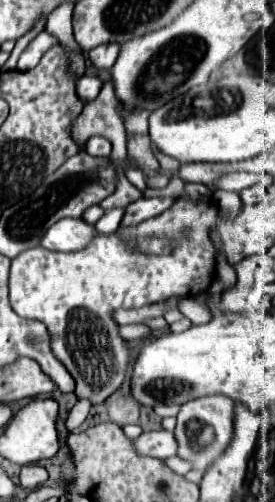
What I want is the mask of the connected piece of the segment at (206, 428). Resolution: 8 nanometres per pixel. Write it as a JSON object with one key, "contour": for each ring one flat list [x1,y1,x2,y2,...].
{"contour":[[206,395,180,405,178,423,174,429,174,435,178,439,178,455,192,461,194,469,206,471,208,463,212,463,212,459,216,459,216,455,220,455,220,451,224,451,224,447,230,443,232,417,234,401,226,395]]}

